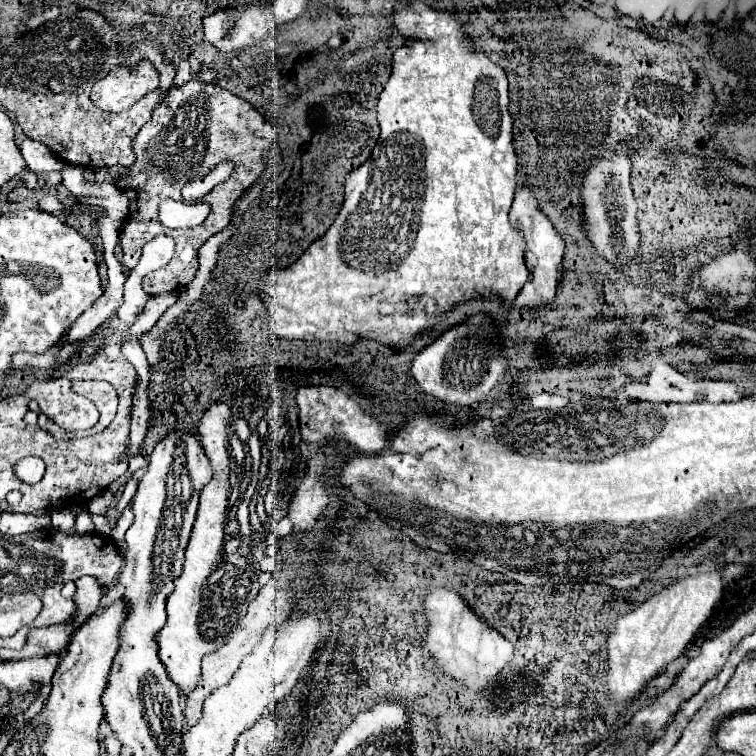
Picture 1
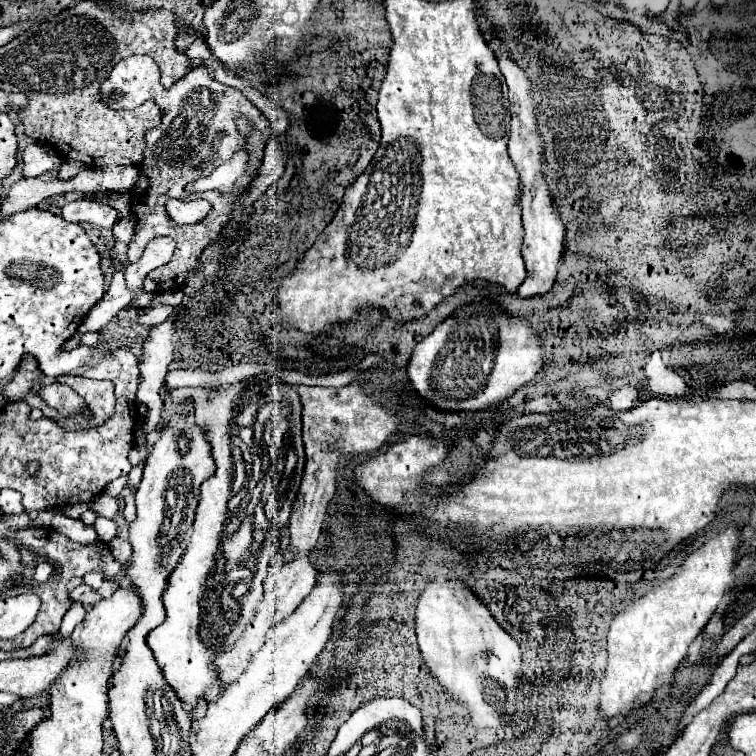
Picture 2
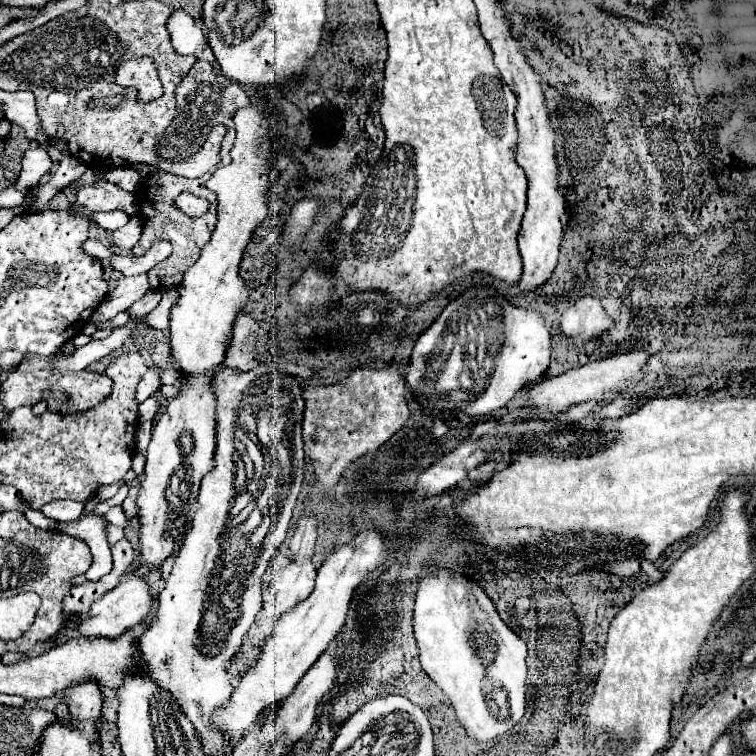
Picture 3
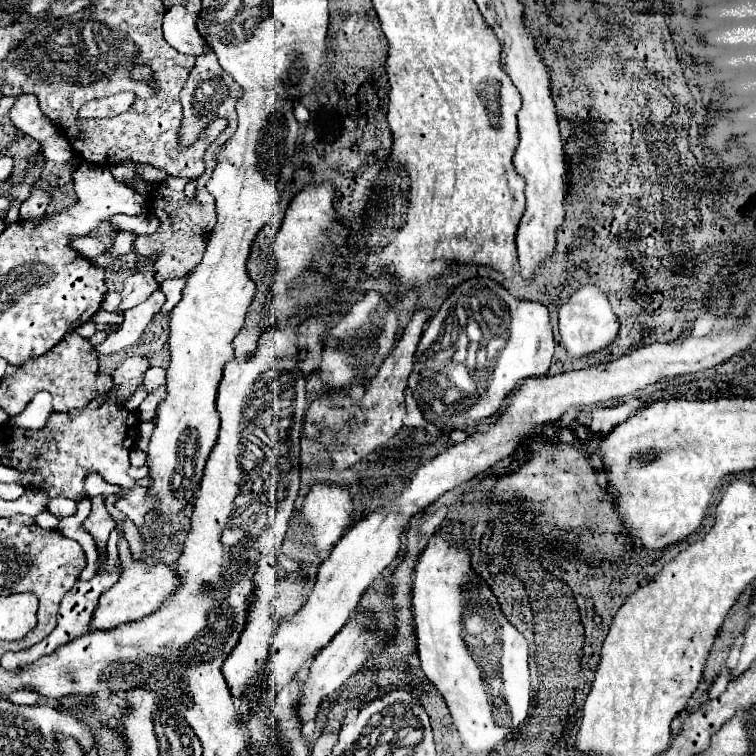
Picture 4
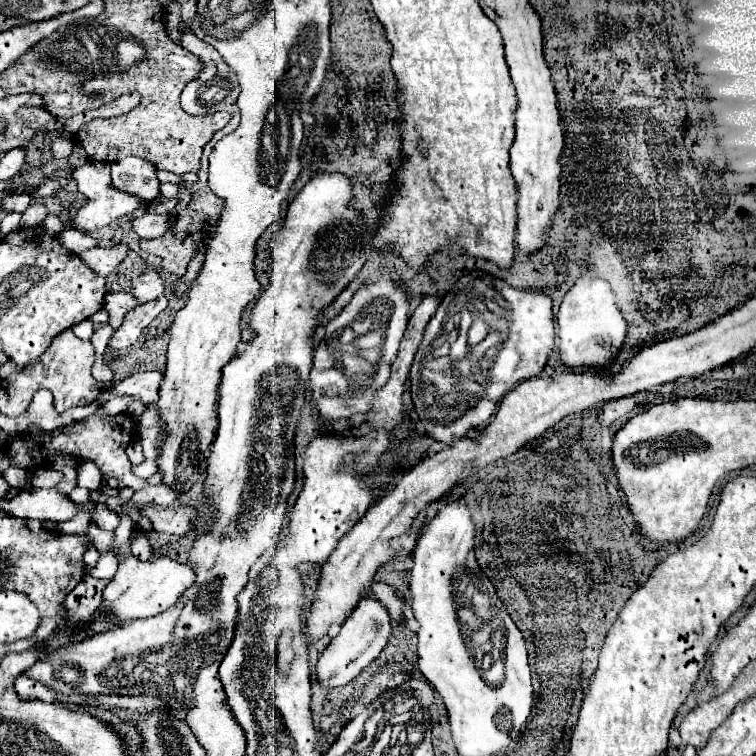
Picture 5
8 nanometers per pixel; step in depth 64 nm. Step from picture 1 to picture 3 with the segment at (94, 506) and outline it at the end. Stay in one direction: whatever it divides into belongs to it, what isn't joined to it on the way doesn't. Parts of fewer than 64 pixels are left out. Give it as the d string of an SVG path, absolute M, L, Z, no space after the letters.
M114 506L114 508L112 508L112 510L108 510L104 516L108 518L108 522L110 522L110 524L122 526L122 528L128 528L128 526L130 526L130 520L128 520L128 516L122 512L122 508L120 508L120 506Z

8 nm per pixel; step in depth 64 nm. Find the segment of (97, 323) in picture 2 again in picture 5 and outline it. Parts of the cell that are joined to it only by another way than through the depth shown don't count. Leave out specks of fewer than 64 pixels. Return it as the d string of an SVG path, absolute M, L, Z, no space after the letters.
M144 272L136 280L132 280L132 296L136 296L140 302L154 300L170 288L170 282L162 278L158 272Z

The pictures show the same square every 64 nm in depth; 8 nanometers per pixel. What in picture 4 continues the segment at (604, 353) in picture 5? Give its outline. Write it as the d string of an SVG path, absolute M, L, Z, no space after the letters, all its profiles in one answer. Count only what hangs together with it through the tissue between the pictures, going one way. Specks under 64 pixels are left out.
M582 284L568 298L568 302L560 306L558 326L560 326L562 344L568 350L568 356L582 358L582 356L592 356L592 354L608 348L610 344L614 344L614 340L618 338L620 320L614 314L606 292L598 284Z

